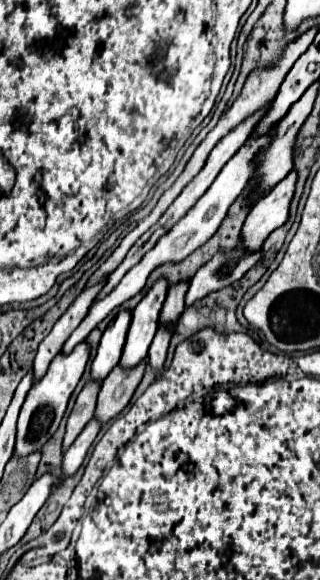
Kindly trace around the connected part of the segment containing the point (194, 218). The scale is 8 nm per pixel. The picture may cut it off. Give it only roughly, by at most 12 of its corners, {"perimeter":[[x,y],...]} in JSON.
{"perimeter":[[272,131],[246,141],[198,203],[88,311],[72,353],[150,273],[180,263],[218,231]]}

